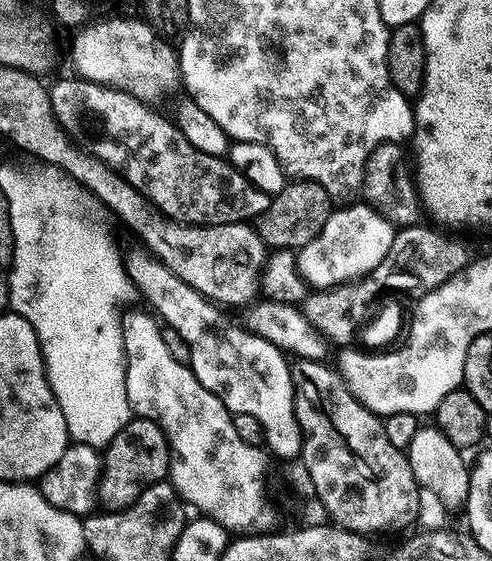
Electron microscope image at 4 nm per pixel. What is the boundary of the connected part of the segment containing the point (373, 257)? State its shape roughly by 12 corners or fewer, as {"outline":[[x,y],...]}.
{"outline":[[369,205],[332,209],[298,250],[308,287],[357,282],[396,227]]}

